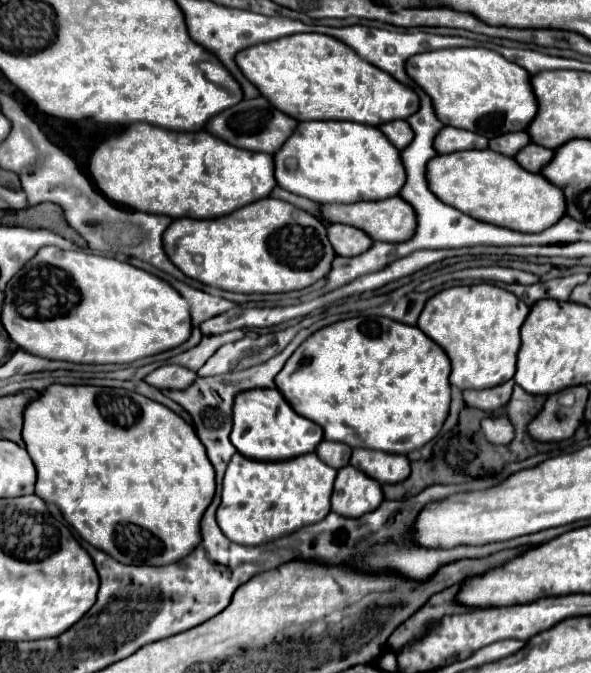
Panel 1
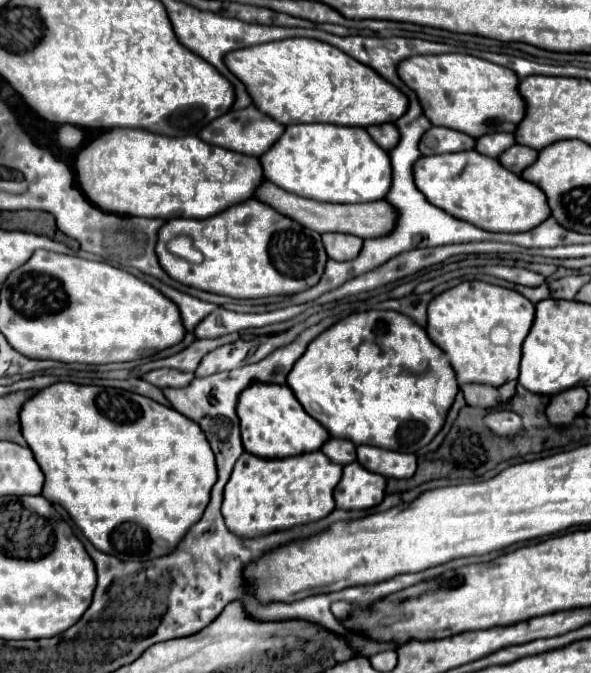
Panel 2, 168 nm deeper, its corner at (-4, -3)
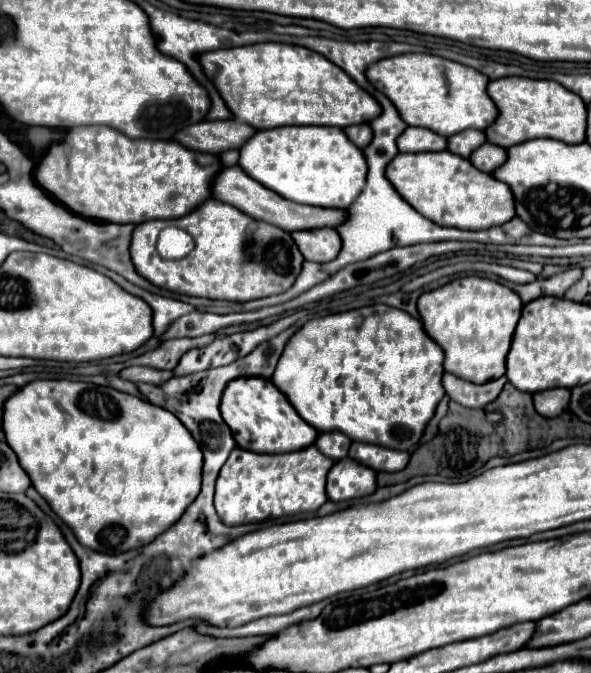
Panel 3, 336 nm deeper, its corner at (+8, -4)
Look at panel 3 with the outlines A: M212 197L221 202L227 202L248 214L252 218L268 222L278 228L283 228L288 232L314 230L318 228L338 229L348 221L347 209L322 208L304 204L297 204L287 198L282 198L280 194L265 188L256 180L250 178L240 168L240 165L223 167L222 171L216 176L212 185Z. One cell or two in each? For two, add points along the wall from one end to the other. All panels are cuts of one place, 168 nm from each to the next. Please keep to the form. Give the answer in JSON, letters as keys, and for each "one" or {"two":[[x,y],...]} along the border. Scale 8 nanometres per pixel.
{"A":"one"}

